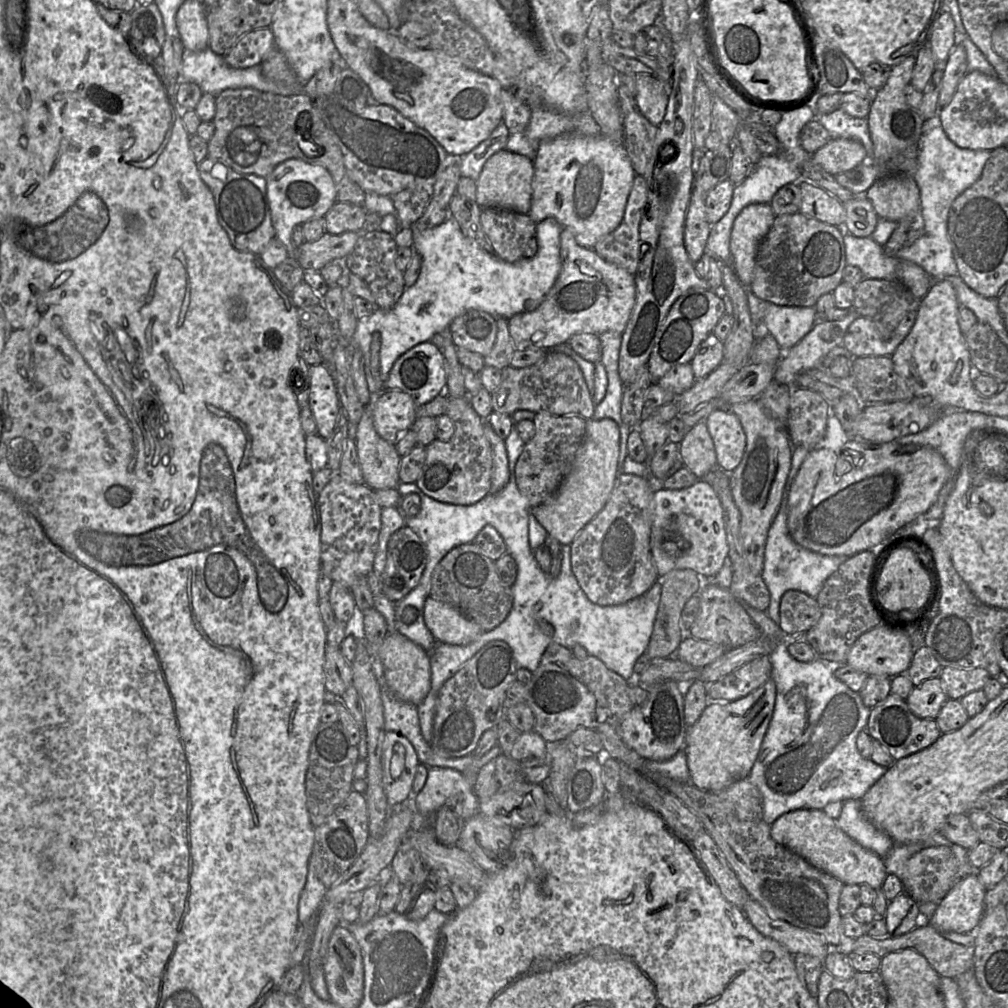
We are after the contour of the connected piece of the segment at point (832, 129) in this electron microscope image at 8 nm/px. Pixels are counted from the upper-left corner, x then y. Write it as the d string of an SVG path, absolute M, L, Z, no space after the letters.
M840 108L829 114L817 114L816 118L829 132L831 139L850 139L861 143L866 152L867 160L874 160L873 143L871 140L867 118L854 118Z

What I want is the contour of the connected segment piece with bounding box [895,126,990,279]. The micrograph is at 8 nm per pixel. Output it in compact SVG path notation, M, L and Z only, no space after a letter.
M941 126L923 134L918 148L918 168L913 175L920 190L920 221L924 235L913 245L901 248L897 259L911 261L923 268L933 279L956 276L958 267L948 235L948 216L953 202L982 175L990 151L958 147L945 134Z

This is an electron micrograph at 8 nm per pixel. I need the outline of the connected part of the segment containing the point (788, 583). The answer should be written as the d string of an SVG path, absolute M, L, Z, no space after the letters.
M802 446L793 447L791 468L784 487L782 502L770 526L766 541L762 578L770 592L767 614L776 624L780 622L780 603L787 591L797 590L816 598L828 577L847 559L839 556L822 555L808 550L797 544L789 534L787 527L789 492L800 466L809 452Z

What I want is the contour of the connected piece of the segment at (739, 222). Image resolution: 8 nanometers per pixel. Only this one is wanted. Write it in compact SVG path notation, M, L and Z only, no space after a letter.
M767 203L750 204L736 217L730 237L732 267L739 281L749 288L760 243L771 229L776 215Z

